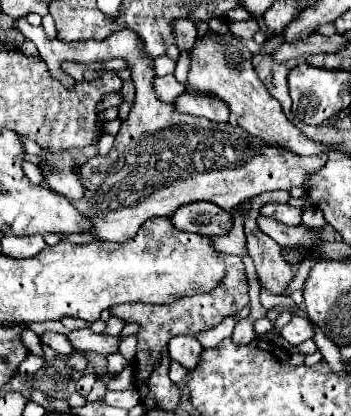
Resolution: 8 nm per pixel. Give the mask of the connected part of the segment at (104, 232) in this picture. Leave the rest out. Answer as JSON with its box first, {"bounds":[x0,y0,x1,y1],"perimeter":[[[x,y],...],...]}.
{"bounds":[16,18,328,242],"perimeter":[[[26,18],[16,20],[16,28],[24,34],[26,40],[32,40],[38,48],[38,54],[42,60],[50,66],[52,74],[60,72],[62,62],[87,64],[98,61],[108,61],[114,58],[126,60],[130,65],[132,84],[136,92],[134,106],[122,124],[120,132],[116,134],[114,148],[106,156],[94,156],[88,160],[80,172],[82,172],[82,184],[86,184],[86,196],[82,200],[72,202],[84,216],[94,220],[94,228],[90,230],[94,236],[108,240],[108,242],[126,242],[136,236],[138,228],[154,216],[172,216],[180,206],[192,204],[192,202],[212,202],[220,206],[222,210],[232,210],[240,202],[258,196],[262,192],[272,190],[290,190],[292,186],[302,186],[306,176],[310,172],[316,172],[328,156],[294,156],[290,152],[282,152],[280,148],[270,148],[262,144],[262,140],[254,140],[254,136],[248,136],[238,126],[226,126],[226,124],[210,124],[208,120],[198,120],[192,116],[186,116],[186,124],[182,114],[176,112],[172,102],[162,102],[152,88],[152,82],[156,78],[152,58],[146,54],[146,50],[140,46],[138,36],[131,30],[114,32],[114,38],[106,38],[104,42],[86,40],[86,42],[62,42],[58,38],[50,40],[46,32],[40,26],[28,24]]]}

